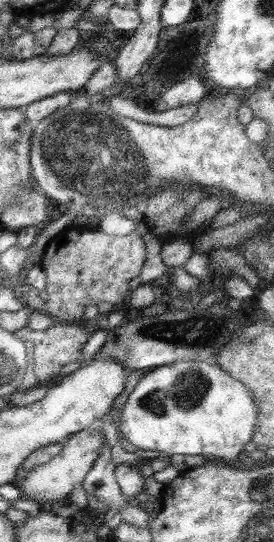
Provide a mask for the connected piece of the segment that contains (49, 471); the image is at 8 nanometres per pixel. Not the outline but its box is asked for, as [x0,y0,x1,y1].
[17,428,106,509]

